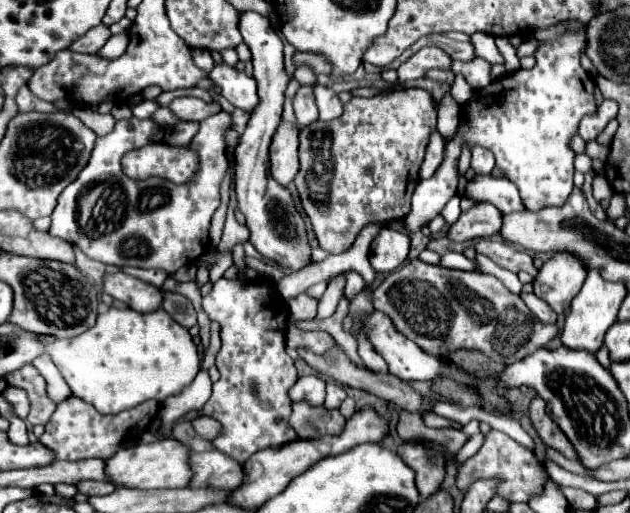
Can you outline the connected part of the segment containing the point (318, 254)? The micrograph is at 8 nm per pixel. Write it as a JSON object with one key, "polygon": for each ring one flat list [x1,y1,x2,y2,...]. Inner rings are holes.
{"polygon":[[309,218,307,220,307,235,312,248,311,261,313,261,313,263,321,262,329,254,318,246]]}

